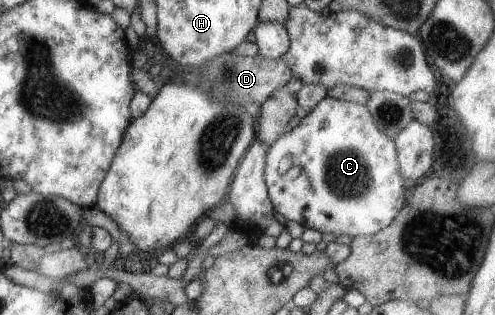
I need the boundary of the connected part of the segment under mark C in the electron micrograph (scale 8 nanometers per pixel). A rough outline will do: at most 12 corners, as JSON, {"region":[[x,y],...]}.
{"region":[[326,97],[266,149],[274,210],[336,238],[404,207],[395,141]]}

